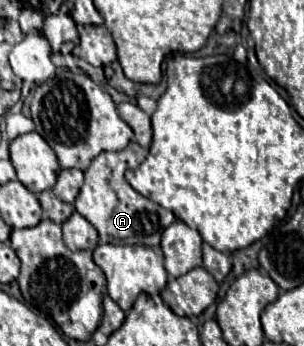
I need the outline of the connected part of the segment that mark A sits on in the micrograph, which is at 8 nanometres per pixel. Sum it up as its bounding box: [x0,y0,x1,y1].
[75,141,175,247]

